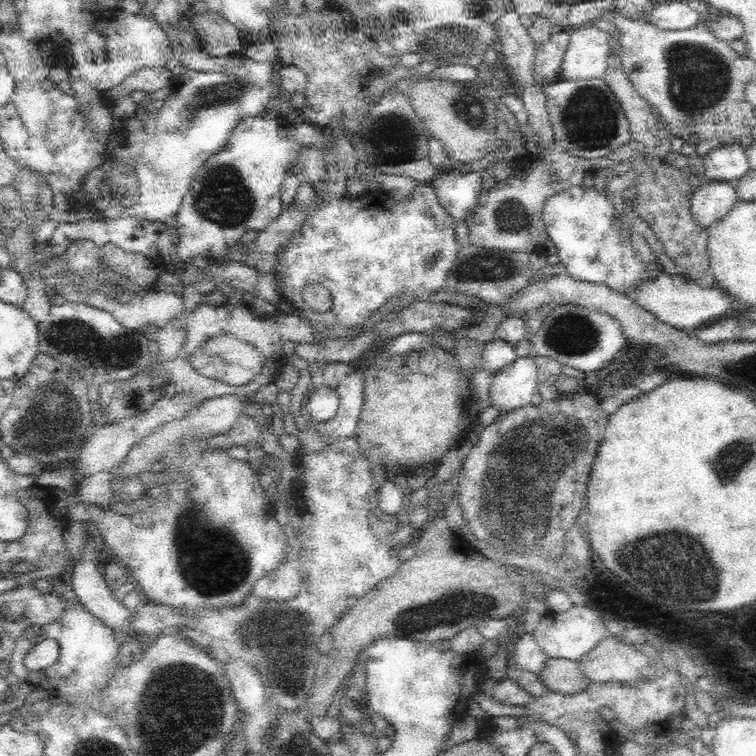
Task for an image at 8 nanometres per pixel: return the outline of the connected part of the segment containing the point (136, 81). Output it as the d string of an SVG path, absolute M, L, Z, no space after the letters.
M164 66L162 68L142 68L140 72L128 76L128 80L124 80L124 84L104 92L104 95L116 102L121 97L130 95L133 90L142 90L145 93L156 92L166 86L168 78L170 78L170 70L166 70Z

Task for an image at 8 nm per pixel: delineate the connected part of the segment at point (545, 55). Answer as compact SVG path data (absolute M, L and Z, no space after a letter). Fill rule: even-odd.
M556 29L539 45L535 45L533 82L540 89L559 78L563 54L569 41L569 29Z

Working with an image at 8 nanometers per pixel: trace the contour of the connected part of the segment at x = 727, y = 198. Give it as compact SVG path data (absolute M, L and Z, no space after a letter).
M709 180L692 193L689 208L692 220L707 229L724 218L737 201L734 183Z

